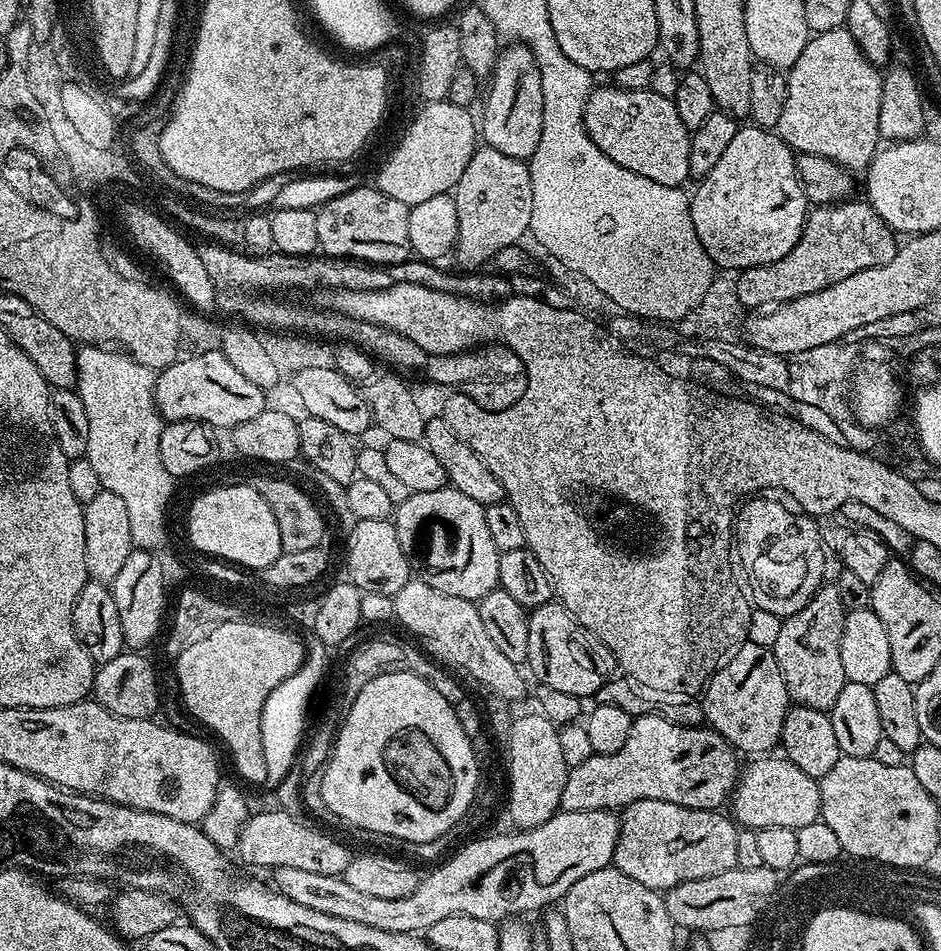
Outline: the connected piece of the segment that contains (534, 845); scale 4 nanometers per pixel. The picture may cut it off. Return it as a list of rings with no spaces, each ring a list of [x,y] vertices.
[[[608,810],[559,811],[542,826],[513,833],[513,836],[469,839],[463,847],[437,863],[433,867],[437,868],[421,879],[414,894],[406,894],[406,898],[377,898],[361,894],[343,876],[313,874],[297,870],[294,866],[271,869],[271,883],[275,891],[290,898],[290,902],[298,902],[298,906],[306,906],[334,918],[346,918],[348,922],[362,922],[362,926],[374,926],[374,930],[424,934],[430,926],[434,926],[434,922],[454,914],[470,914],[470,918],[503,922],[523,917],[523,912],[539,913],[563,901],[578,878],[586,878],[586,874],[594,870],[609,867],[616,854],[620,822]]]

